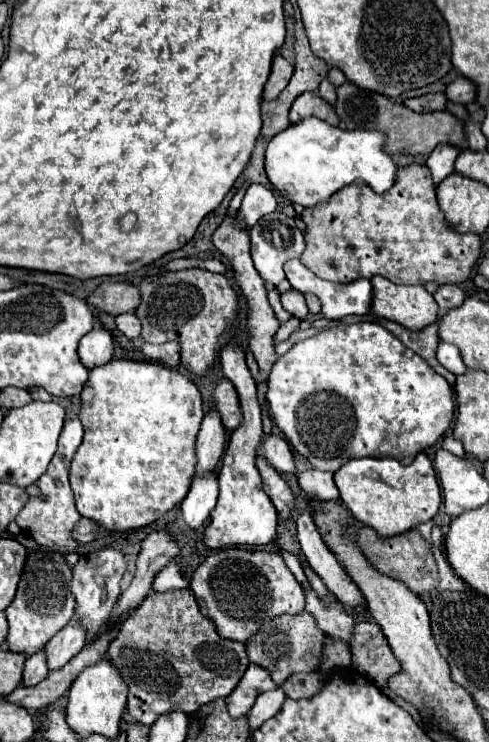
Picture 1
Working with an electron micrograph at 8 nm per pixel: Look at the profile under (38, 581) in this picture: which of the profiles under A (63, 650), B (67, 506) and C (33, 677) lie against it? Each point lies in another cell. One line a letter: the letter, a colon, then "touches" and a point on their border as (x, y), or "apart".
A: touches (56, 633)
B: touches (50, 549)
C: touches (36, 652)

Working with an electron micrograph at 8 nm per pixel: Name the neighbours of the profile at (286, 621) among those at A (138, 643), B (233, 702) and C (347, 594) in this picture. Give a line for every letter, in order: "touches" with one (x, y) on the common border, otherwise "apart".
A: touches (246, 653)
B: touches (266, 671)
C: apart

